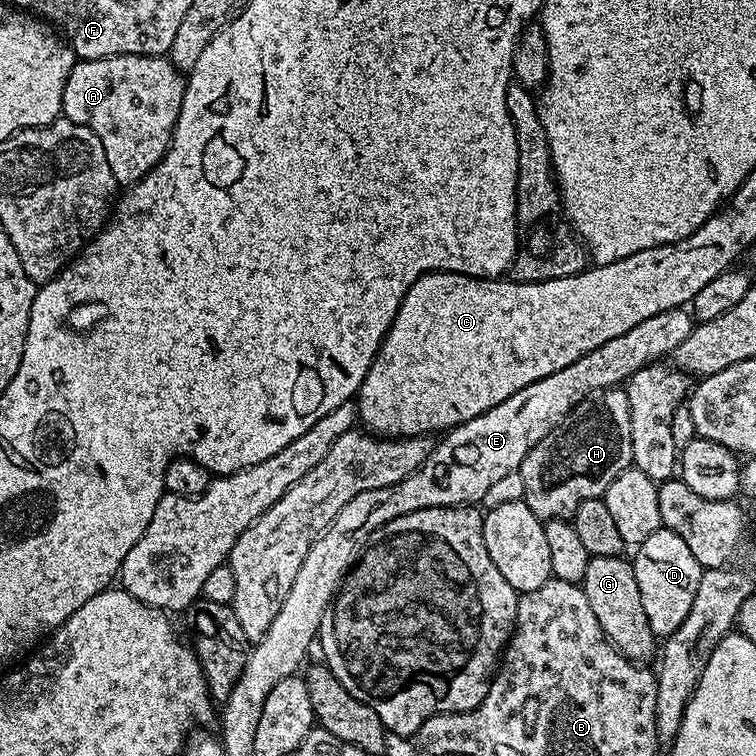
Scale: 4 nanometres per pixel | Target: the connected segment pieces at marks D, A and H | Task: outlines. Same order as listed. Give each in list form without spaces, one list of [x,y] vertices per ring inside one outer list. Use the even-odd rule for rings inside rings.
[[[663,526],[654,534],[650,534],[646,542],[638,545],[635,552],[636,556],[631,557],[632,569],[634,578],[638,578],[638,591],[642,594],[642,606],[646,606],[646,619],[650,621],[650,630],[654,630],[656,637],[666,638],[674,634],[674,630],[678,630],[682,622],[686,622],[686,614],[690,614],[690,606],[694,606],[694,594],[698,594],[698,582],[702,571],[700,563],[698,558],[694,558],[694,554],[690,554],[690,546],[686,546],[682,538],[678,538],[678,534],[674,534]]]
[[[107,56],[97,60],[77,59],[64,83],[62,106],[63,119],[94,130],[102,150],[106,150],[106,162],[114,174],[117,185],[131,186],[148,173],[166,154],[172,131],[182,110],[182,98],[186,83],[185,73],[172,65],[164,56]]]
[[[623,387],[604,388],[589,396],[576,408],[576,411],[562,421],[530,454],[520,463],[524,504],[534,510],[534,514],[545,522],[566,520],[575,516],[578,506],[587,500],[599,500],[604,491],[628,468],[633,467],[632,447],[630,446],[630,402]]]

